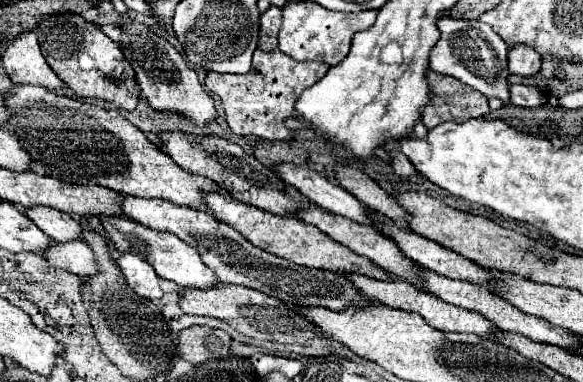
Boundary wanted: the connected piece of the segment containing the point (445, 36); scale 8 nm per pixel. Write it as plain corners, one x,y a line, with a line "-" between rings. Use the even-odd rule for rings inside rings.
443,17
439,21
441,39
431,49
429,67
441,75
451,75
465,85
481,91
485,97
497,97
509,103
509,85
507,85
507,51
505,41
493,33
493,29
483,21
465,21

